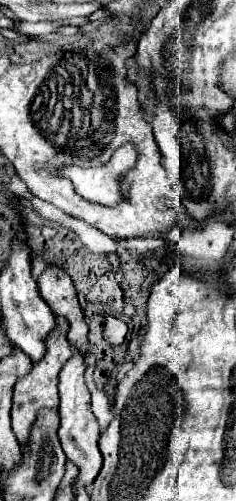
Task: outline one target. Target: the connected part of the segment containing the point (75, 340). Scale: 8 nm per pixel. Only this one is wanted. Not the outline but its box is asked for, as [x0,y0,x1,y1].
[37,265,89,353]

